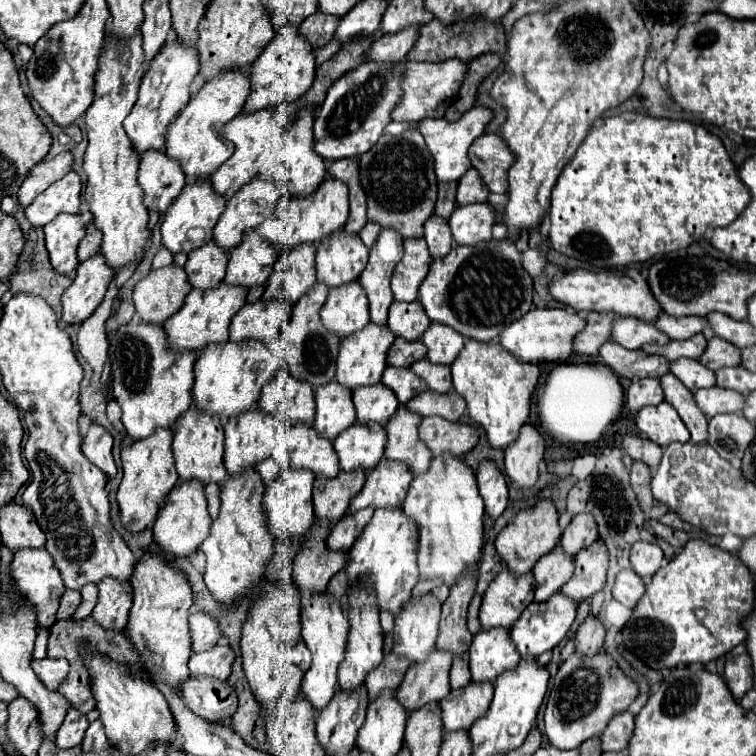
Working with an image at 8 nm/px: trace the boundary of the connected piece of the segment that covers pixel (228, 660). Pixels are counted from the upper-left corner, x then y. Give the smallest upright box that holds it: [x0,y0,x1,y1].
[188,644,234,680]

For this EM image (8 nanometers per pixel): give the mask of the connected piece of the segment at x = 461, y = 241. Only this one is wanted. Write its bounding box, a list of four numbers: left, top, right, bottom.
[448,204,494,246]

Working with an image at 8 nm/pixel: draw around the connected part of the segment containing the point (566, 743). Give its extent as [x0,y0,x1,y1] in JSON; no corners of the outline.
[544,652,638,750]

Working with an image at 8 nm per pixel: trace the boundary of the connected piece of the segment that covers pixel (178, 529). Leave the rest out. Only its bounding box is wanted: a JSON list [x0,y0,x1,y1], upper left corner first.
[154,480,212,558]

